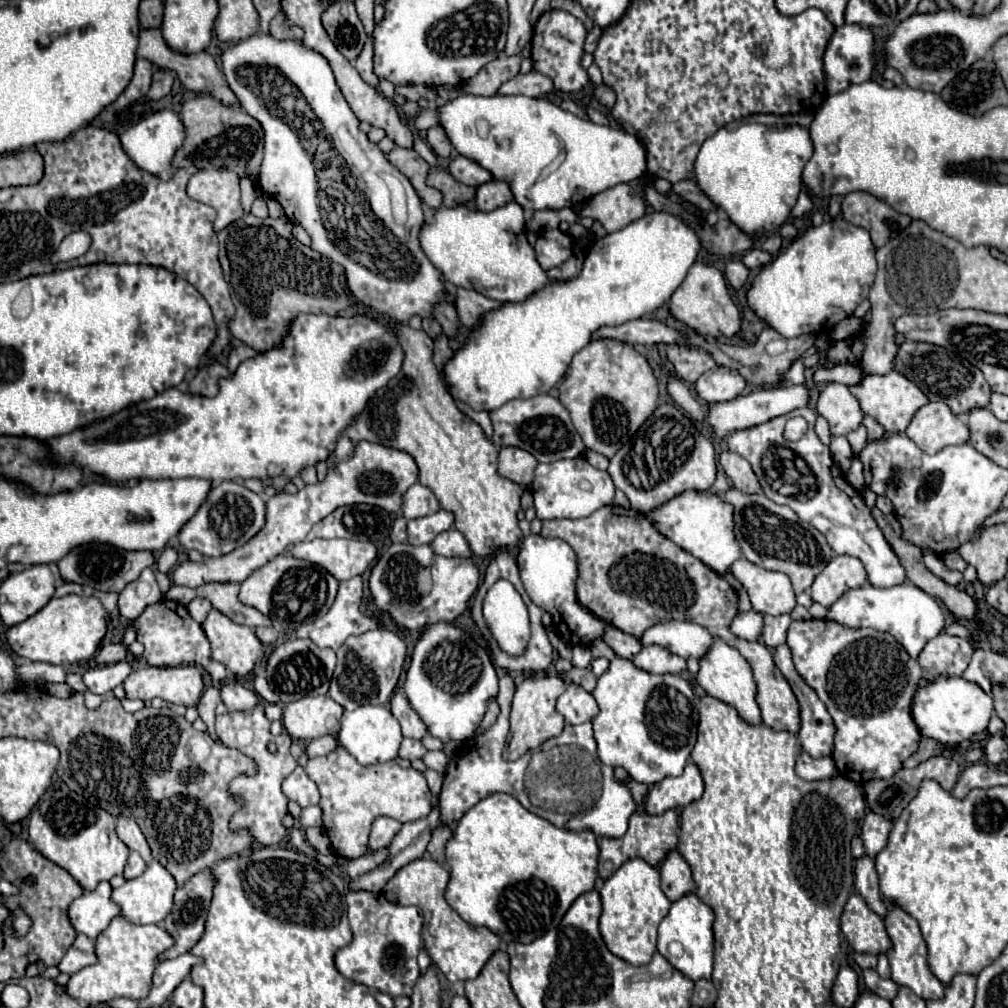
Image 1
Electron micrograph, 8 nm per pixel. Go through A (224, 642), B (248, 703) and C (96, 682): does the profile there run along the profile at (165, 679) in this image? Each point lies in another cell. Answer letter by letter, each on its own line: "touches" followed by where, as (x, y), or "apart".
A: apart
B: apart
C: touches (128, 675)

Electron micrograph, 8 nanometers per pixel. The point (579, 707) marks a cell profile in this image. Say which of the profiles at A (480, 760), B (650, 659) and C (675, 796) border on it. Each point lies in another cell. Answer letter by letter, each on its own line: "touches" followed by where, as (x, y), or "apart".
A: touches (578, 723)
B: apart
C: apart

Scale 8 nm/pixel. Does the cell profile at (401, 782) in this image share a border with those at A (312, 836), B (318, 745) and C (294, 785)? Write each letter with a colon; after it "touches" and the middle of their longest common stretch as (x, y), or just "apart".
A: touches (328, 839)
B: touches (325, 755)
C: touches (315, 783)

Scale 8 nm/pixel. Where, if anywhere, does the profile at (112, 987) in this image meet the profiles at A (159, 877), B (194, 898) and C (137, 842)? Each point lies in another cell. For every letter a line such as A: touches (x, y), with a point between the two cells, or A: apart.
A: touches (139, 923)
B: touches (173, 941)
C: apart

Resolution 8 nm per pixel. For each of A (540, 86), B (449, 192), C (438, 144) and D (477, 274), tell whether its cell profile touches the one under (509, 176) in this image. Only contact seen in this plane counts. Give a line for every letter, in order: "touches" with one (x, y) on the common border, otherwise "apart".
A: touches (519, 94)
B: apart
C: touches (448, 137)
D: touches (520, 205)

